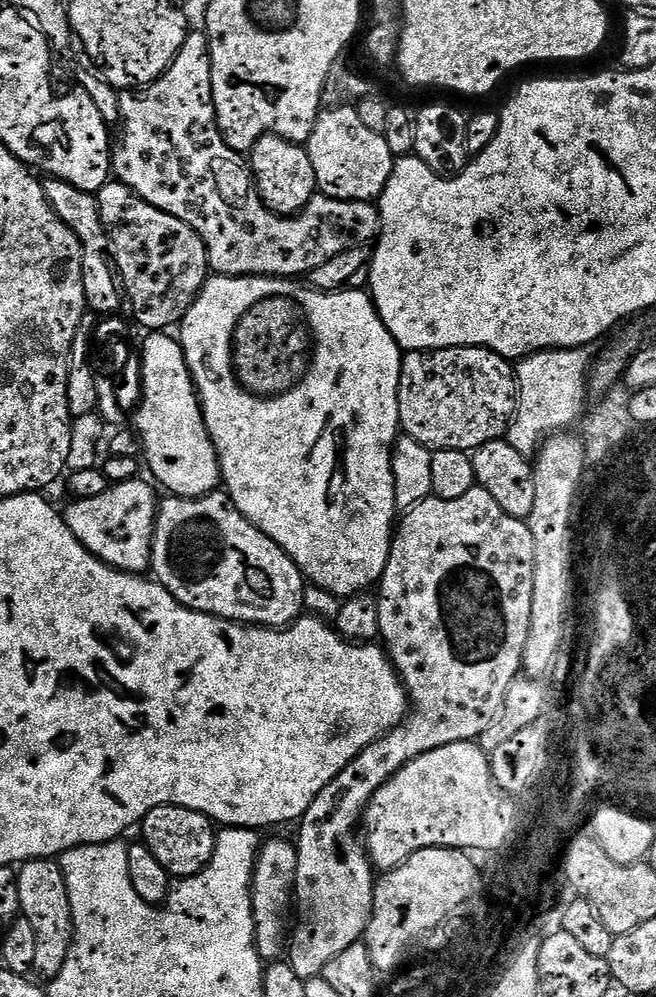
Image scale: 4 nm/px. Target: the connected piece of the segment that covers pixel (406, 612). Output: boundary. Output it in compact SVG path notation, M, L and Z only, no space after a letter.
M479 486L466 490L466 494L462 494L462 498L447 500L433 495L427 496L422 503L414 504L407 509L403 513L402 519L395 525L390 562L386 562L384 576L378 585L378 626L380 627L382 647L387 652L393 668L396 669L396 675L404 682L404 691L408 693L410 711L404 723L393 728L391 732L384 733L370 746L366 746L366 750L362 750L358 754L358 758L354 758L354 762L350 762L350 766L346 766L346 770L342 770L338 774L338 778L334 778L334 782L330 782L330 786L326 786L326 790L322 790L322 794L318 794L318 798L314 798L314 802L310 802L310 810L306 810L306 814L298 822L300 837L295 837L294 840L298 854L298 874L296 875L296 895L294 897L294 904L298 909L298 919L295 921L289 939L288 963L304 981L317 979L323 975L326 964L336 958L338 954L342 954L348 946L359 943L368 928L374 906L374 875L372 876L374 865L368 859L368 849L358 825L363 821L364 811L368 809L368 803L374 798L374 794L386 781L394 778L394 774L398 774L398 770L402 770L402 766L406 766L414 758L418 758L430 750L438 750L438 746L450 746L454 742L466 742L467 740L476 742L482 732L499 718L506 702L507 691L510 690L511 683L521 675L524 667L526 638L530 634L530 618L534 606L535 550L534 534L530 534L527 523L506 514L506 510L502 510L502 506L498 506L498 502L494 502L494 497L485 488Z

